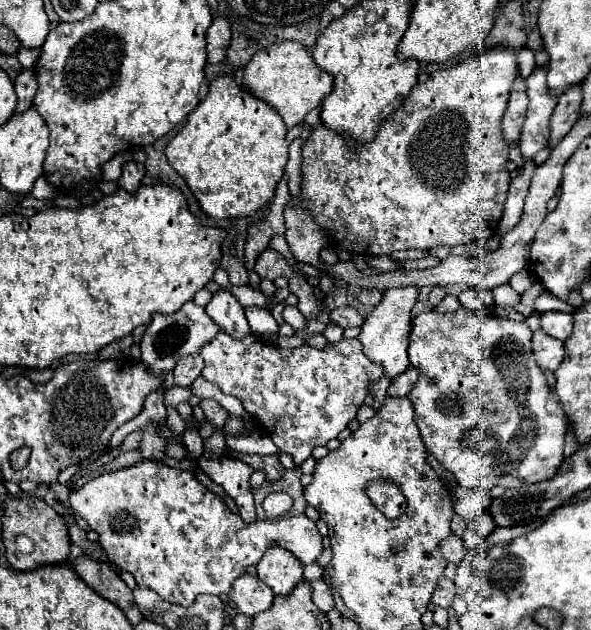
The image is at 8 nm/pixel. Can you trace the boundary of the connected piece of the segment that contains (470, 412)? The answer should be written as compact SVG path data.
M460 307L458 311L452 313L420 313L418 317L412 319L412 329L410 329L410 347L408 347L408 355L410 355L410 365L418 371L418 381L412 387L412 391L408 393L408 399L414 407L414 421L420 429L420 437L426 445L426 449L448 469L454 473L456 481L460 487L466 489L486 489L490 491L496 485L502 487L522 487L528 483L542 483L550 477L556 475L556 471L560 469L564 455L564 437L568 431L568 421L564 417L564 411L560 409L560 401L556 397L554 391L554 373L548 373L544 369L540 369L534 361L532 349L530 349L530 339L532 339L532 331L526 327L526 323L518 323L518 321L508 321L508 319L500 319L494 313L472 313L464 307Z

